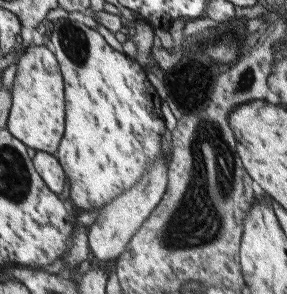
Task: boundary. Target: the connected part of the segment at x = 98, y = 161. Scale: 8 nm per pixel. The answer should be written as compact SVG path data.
M62 18L59 20L53 21L53 31L51 35L47 37L47 41L44 41L44 46L48 47L59 61L61 65L61 73L63 73L64 79L64 101L66 107L66 116L65 116L65 130L63 135L63 140L59 144L59 153L56 154L57 157L60 157L61 165L64 165L64 168L68 172L71 186L69 186L69 193L72 201L72 204L75 206L78 211L92 211L92 209L101 209L105 205L108 205L113 198L120 197L124 191L131 189L148 171L150 165L154 165L154 161L161 155L161 135L165 133L165 120L163 119L162 109L159 109L153 101L155 101L155 89L153 85L149 83L143 67L135 61L135 59L129 59L127 55L123 55L123 52L115 51L111 49L105 39L99 35L99 32L93 31L93 28L89 28L79 21L71 21L69 18Z

